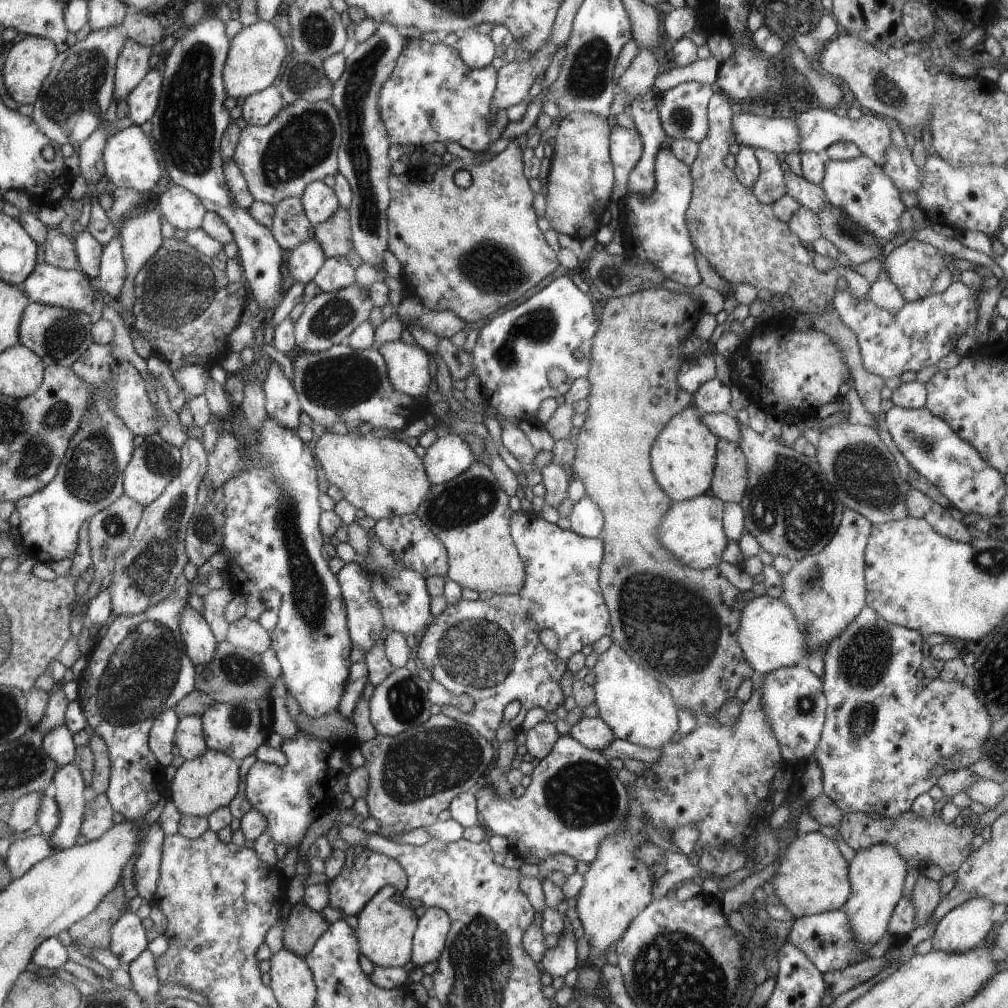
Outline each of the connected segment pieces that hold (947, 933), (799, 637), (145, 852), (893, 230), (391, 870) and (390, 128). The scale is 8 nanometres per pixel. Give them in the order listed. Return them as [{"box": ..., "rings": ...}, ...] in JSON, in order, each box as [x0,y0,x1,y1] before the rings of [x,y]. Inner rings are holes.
[{"box":[931,897,996,953],"rings":[[[974,897],[953,908],[948,915],[937,922],[934,936],[931,938],[932,950],[965,953],[967,950],[976,947],[977,944],[982,943],[994,926],[992,912],[996,907],[988,897]]]},{"box":[738,594,808,675],"rings":[[[767,594],[756,597],[746,606],[739,623],[738,642],[745,659],[754,670],[764,675],[782,667],[797,665],[808,657],[806,632],[803,632],[793,608],[780,597],[774,598]]]},{"box":[133,821,165,903],"rings":[[[158,821],[150,825],[144,834],[144,844],[142,844],[140,856],[133,868],[135,888],[138,895],[147,903],[156,901],[162,841],[165,836]]]},{"box":[819,155,907,250],"rings":[[[860,155],[856,159],[830,159],[825,164],[825,175],[819,184],[830,205],[841,208],[852,220],[878,239],[887,250],[905,237],[899,225],[902,212],[907,210],[902,203],[900,191],[894,180],[869,156]]]},{"box":[329,849,408,917],"rings":[[[364,849],[354,859],[354,866],[343,868],[342,872],[329,886],[329,905],[338,908],[342,917],[358,916],[369,900],[386,885],[392,885],[403,891],[408,886],[408,873],[395,859],[382,853]]]},{"box":[379,39,508,152],"rings":[[[410,39],[405,43],[396,66],[379,94],[380,114],[391,144],[401,144],[409,151],[432,142],[458,142],[464,148],[484,152],[489,144],[501,136],[508,123],[506,111],[496,112],[496,120],[491,124],[492,98],[496,88],[496,70],[492,65],[473,69],[461,59],[458,49],[443,42],[431,43],[424,39]]]}]

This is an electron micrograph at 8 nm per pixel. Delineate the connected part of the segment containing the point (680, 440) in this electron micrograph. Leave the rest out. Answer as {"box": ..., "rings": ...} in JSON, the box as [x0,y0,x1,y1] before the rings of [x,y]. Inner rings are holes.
{"box":[651,406,719,501],"rings":[[[688,406],[666,423],[653,444],[651,464],[657,483],[672,501],[683,501],[710,492],[719,439],[701,419],[698,407]]]}

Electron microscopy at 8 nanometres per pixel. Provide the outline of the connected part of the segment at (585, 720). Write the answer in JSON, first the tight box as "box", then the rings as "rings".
{"box":[569,717,614,750],"rings":[[[582,717],[570,730],[569,735],[585,745],[586,748],[599,750],[608,746],[614,739],[612,729],[602,720],[602,717]]]}

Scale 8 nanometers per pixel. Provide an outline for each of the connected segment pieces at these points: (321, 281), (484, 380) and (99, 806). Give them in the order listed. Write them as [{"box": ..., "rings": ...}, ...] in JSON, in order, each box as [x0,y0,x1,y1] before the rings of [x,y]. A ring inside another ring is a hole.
[{"box":[313,255,355,291],"rings":[[[344,255],[326,257],[313,281],[322,291],[337,291],[355,282],[354,269]]]},{"box":[471,275,601,423],"rings":[[[563,275],[552,280],[548,286],[528,298],[526,302],[506,310],[503,314],[498,314],[480,329],[474,349],[471,351],[475,364],[474,373],[481,380],[485,405],[493,406],[505,420],[534,423],[542,400],[564,394],[577,378],[586,377],[589,374],[592,366],[593,336],[598,332],[598,326],[601,324],[592,300],[570,280],[570,275]],[[576,350],[580,350],[583,354],[580,359],[574,357]],[[552,366],[561,366],[569,372],[566,382],[557,389],[552,388],[548,382],[548,370]]]},{"box":[81,793,116,841],"rings":[[[107,793],[90,796],[81,830],[82,835],[90,841],[102,838],[116,824],[114,816],[116,811]]]}]

